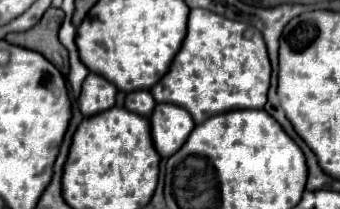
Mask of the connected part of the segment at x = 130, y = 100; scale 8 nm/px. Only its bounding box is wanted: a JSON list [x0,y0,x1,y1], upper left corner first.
[126,90,156,116]

